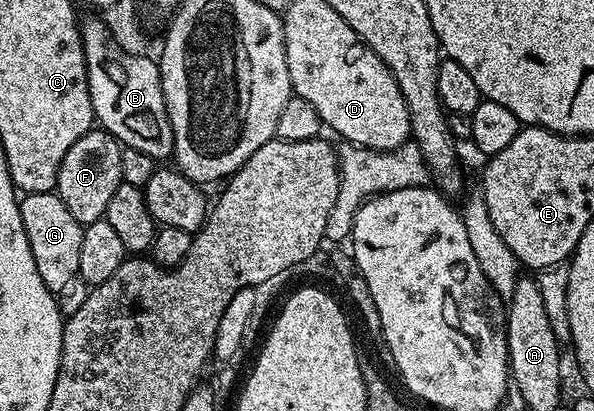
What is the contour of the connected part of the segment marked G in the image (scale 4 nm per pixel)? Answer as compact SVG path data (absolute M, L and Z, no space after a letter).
M53 191L28 193L20 200L23 229L27 229L27 241L31 245L31 257L35 257L35 269L43 277L43 285L54 293L61 293L79 276L79 253L81 252L84 226L71 217L71 209Z

